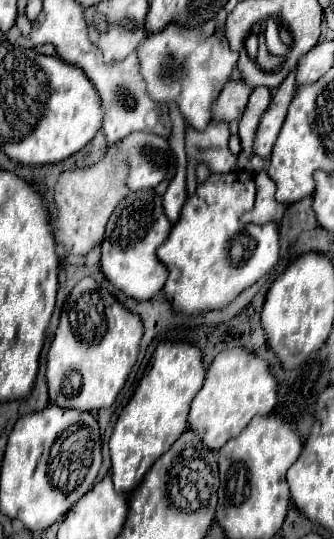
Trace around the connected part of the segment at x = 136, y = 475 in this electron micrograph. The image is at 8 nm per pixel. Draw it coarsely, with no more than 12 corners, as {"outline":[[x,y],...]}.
{"outline":[[160,343],[110,437],[112,481],[136,489],[186,431],[202,351]]}

